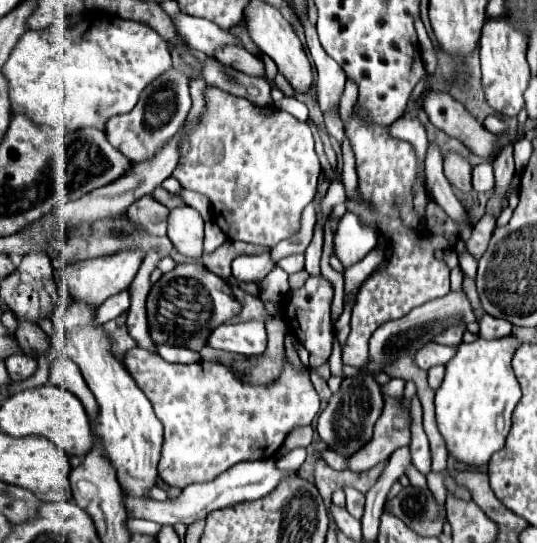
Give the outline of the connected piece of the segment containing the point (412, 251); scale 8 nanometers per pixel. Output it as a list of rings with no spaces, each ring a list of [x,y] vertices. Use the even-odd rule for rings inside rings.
[[[355,105],[345,125],[347,139],[357,159],[359,191],[369,199],[375,211],[347,203],[347,209],[357,213],[365,223],[383,229],[389,235],[393,257],[387,269],[375,273],[365,281],[357,293],[357,301],[351,315],[351,333],[343,347],[343,363],[359,367],[367,359],[367,341],[375,327],[385,321],[407,315],[413,307],[419,307],[435,297],[443,297],[449,291],[449,267],[435,259],[435,249],[451,249],[459,229],[445,215],[445,211],[427,197],[425,187],[417,179],[417,157],[411,143],[397,139],[389,133],[389,127],[365,121],[361,109]]]

